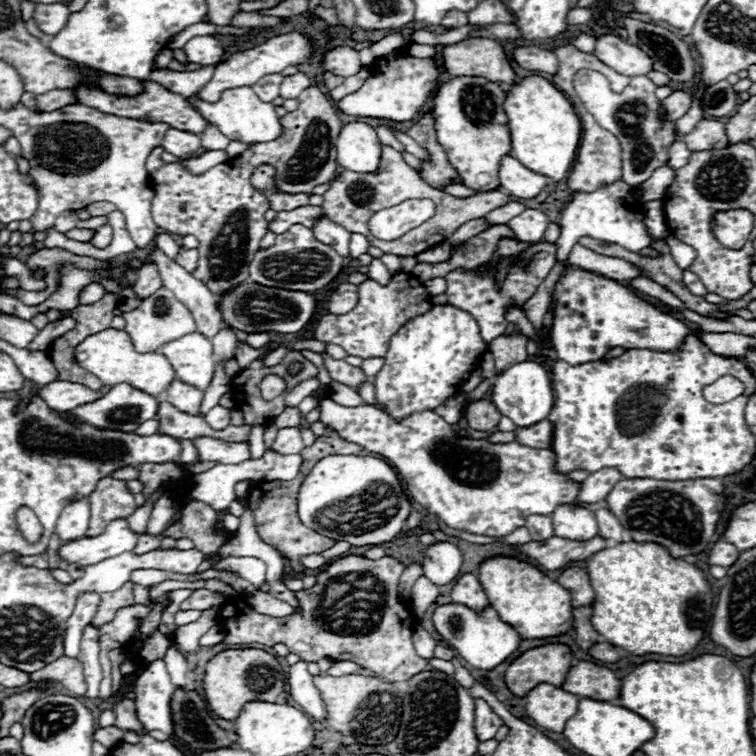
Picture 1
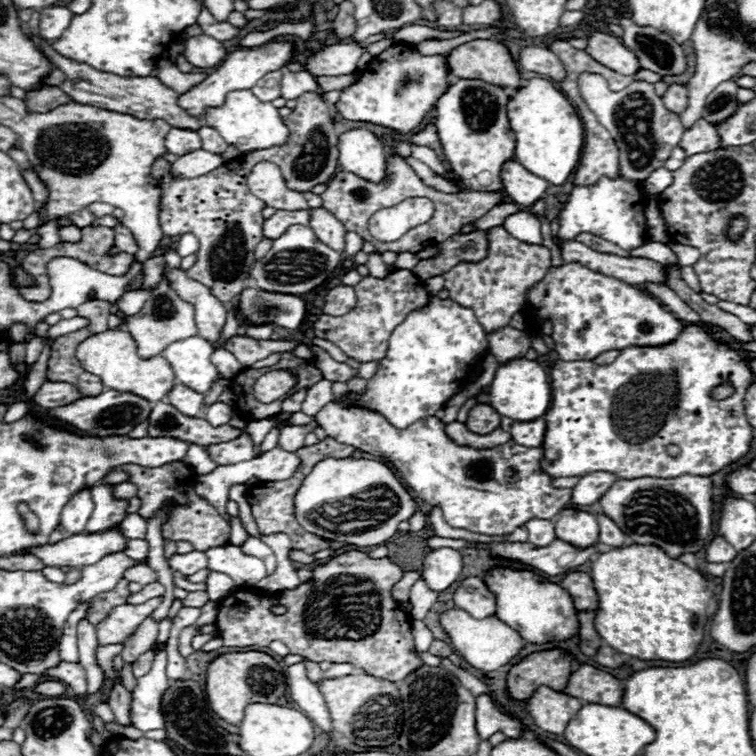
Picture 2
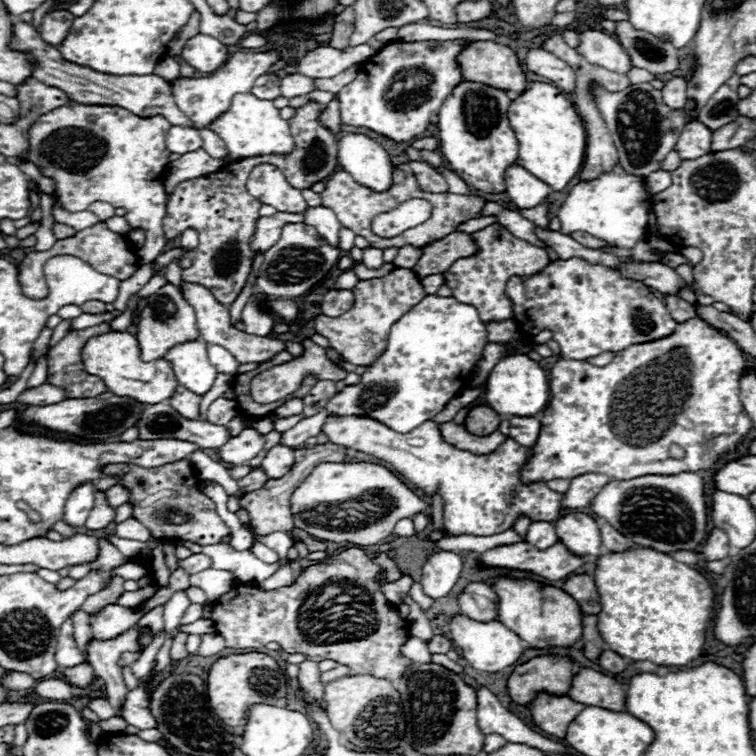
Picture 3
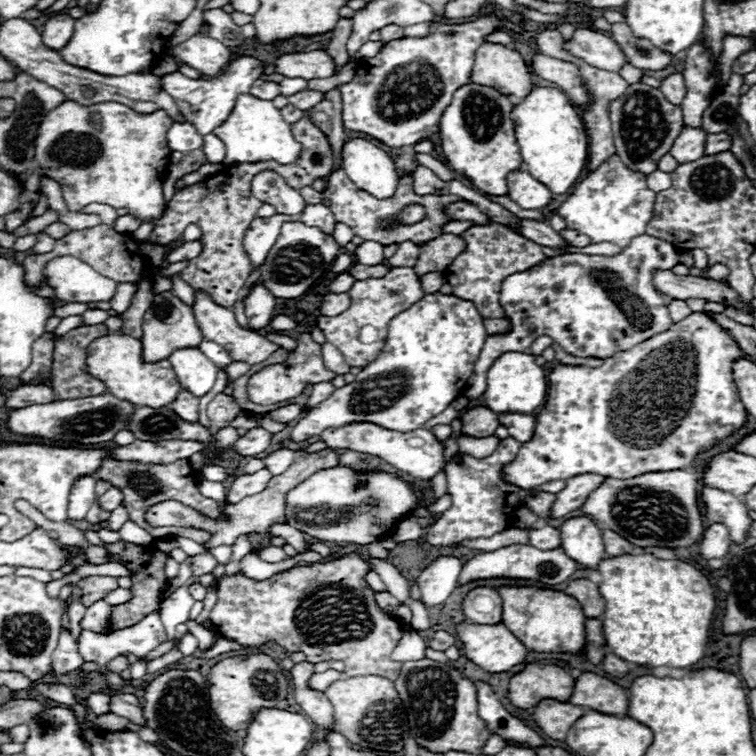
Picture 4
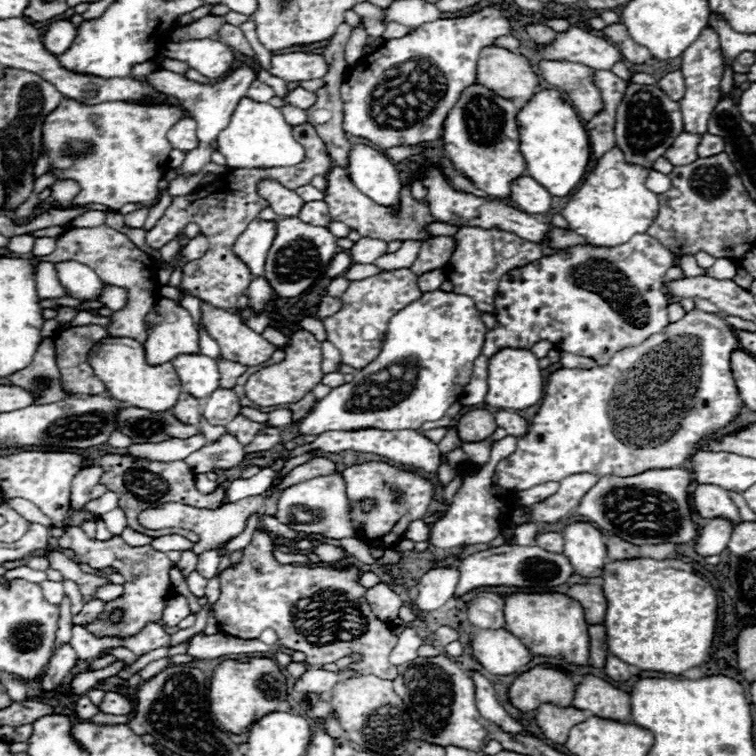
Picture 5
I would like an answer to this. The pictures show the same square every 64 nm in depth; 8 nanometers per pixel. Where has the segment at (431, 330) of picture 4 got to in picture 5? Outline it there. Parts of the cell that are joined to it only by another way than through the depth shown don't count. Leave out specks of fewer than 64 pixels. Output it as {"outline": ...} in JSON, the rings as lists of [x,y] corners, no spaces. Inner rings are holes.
{"outline":[[[426,292],[420,300],[402,308],[392,320],[388,322],[388,332],[384,340],[384,348],[372,364],[362,368],[354,374],[354,380],[334,388],[326,398],[318,400],[314,408],[304,416],[298,426],[298,436],[318,436],[326,430],[356,430],[356,428],[380,428],[380,430],[420,430],[420,426],[428,420],[438,420],[444,412],[462,396],[474,360],[480,356],[486,326],[480,320],[480,312],[476,310],[472,298],[460,296],[454,292]]]}

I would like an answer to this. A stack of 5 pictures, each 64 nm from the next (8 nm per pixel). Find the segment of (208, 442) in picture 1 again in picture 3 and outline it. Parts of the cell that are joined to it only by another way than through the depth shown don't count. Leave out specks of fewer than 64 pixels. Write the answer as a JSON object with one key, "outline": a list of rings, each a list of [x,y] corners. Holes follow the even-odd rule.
{"outline":[[[244,428],[244,432],[218,448],[218,456],[226,464],[248,464],[254,456],[260,454],[262,446],[264,436],[260,436],[254,428]]]}

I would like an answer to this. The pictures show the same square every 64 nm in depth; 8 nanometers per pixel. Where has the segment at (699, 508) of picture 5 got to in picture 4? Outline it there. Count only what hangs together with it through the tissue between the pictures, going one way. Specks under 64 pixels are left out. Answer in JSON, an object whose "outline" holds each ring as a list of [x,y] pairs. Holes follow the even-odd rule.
{"outline":[[[704,488],[702,502],[706,508],[706,518],[710,522],[724,524],[730,530],[730,542],[742,544],[752,526],[752,518],[748,516],[748,506],[738,498],[718,488]]]}

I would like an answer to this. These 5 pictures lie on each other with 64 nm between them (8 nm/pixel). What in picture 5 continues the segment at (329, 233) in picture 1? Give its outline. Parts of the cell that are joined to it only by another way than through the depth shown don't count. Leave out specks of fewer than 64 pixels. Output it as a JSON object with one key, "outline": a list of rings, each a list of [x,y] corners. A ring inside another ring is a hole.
{"outline":[[[320,200],[320,202],[306,202],[304,208],[300,210],[298,218],[306,224],[312,224],[312,226],[322,226],[322,228],[328,228],[332,218],[330,218],[330,212],[328,212],[328,206]]]}

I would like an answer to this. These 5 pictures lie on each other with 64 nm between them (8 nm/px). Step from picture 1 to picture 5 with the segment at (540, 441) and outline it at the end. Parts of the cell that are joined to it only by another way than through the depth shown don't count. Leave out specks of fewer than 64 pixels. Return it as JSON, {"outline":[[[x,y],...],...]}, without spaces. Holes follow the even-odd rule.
{"outline":[[[494,412],[494,418],[496,418],[496,424],[504,428],[510,436],[524,438],[528,434],[528,420],[516,412]]]}

